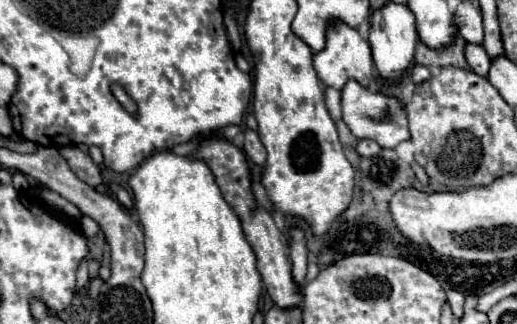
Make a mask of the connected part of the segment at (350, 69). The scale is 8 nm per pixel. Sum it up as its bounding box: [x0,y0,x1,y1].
[313,19,373,89]

